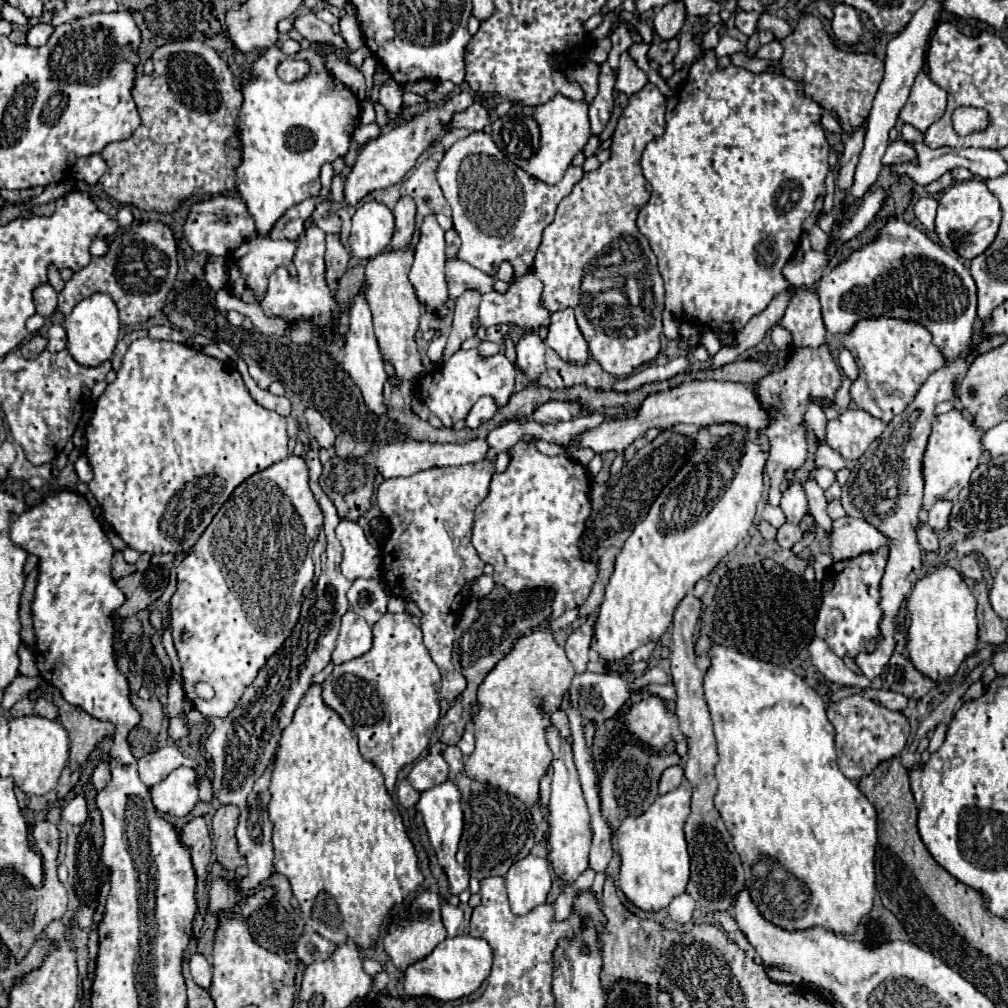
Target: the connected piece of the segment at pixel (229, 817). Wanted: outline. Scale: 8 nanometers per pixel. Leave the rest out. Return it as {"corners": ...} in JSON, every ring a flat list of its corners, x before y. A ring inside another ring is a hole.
{"corners":[[222,806,212,816,212,832,214,832,214,854,218,864,224,870,238,870,244,866,244,858,238,854,234,830,238,824,238,808]]}

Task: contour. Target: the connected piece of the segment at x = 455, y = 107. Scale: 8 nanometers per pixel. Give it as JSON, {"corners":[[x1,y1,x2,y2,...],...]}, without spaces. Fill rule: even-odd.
{"corners":[[460,92,452,98,448,98,446,102,442,102,440,106,426,108,420,114,412,114,410,120,404,118,400,124,396,124,388,132,382,132,376,140,370,140,360,150,358,160,346,178,346,202,350,206,356,206,366,194,398,184,404,178,404,174,416,164,418,156,424,150,428,150,428,146,440,142,448,132,452,132,450,122,454,120,454,114,464,112,470,104,474,104,474,96,470,92]]}

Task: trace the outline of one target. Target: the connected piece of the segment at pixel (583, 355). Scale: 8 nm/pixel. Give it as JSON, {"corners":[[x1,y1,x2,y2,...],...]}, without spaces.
{"corners":[[566,308,562,312,552,314,552,322,548,326,546,344,558,352,558,356,574,366,584,366,590,360,588,344,576,324,574,310]]}

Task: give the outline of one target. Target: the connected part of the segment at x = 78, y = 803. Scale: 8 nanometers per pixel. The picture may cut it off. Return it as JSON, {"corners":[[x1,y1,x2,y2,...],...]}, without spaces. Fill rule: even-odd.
{"corners":[[76,796,72,802,66,804,66,808,62,810,62,818,74,826,82,826,88,818,88,810,86,810,86,800,84,796]]}

